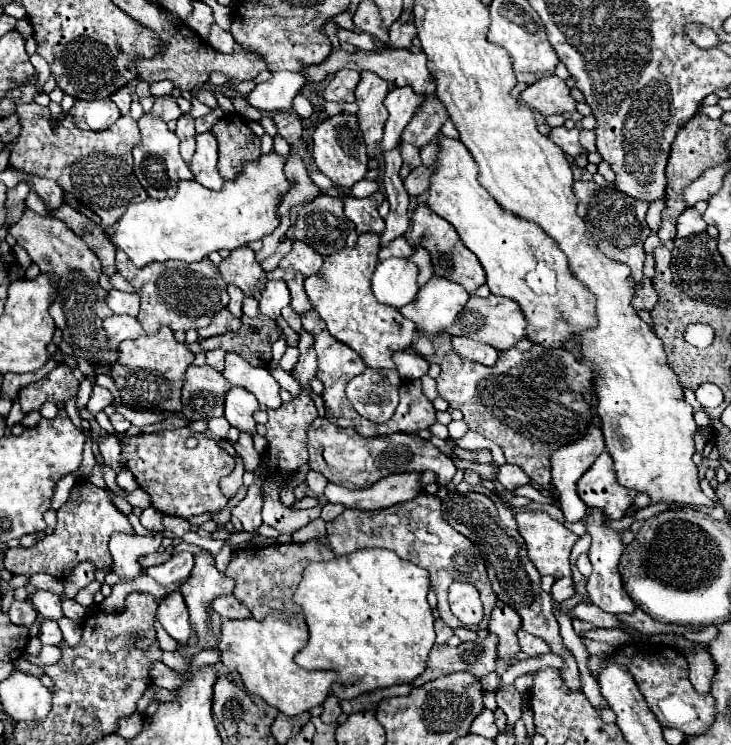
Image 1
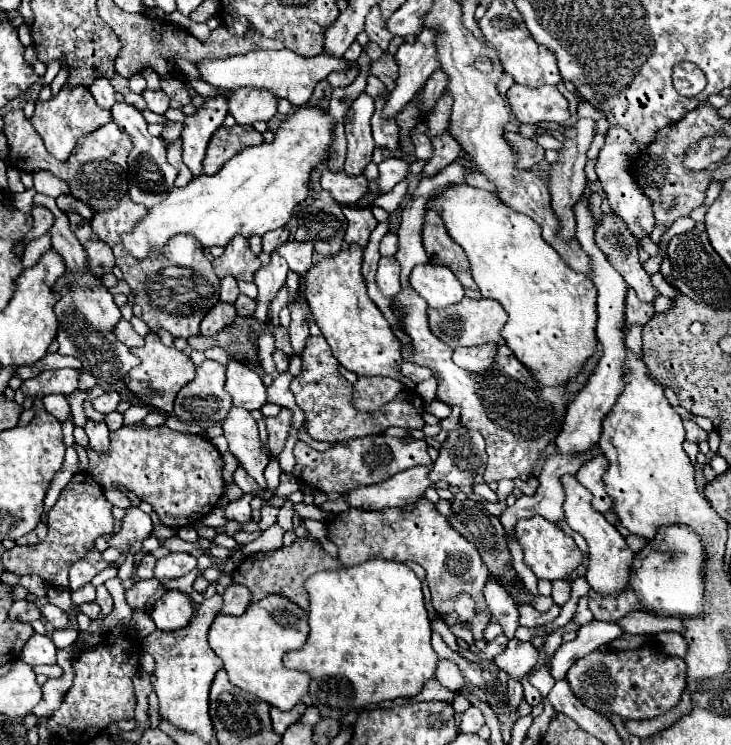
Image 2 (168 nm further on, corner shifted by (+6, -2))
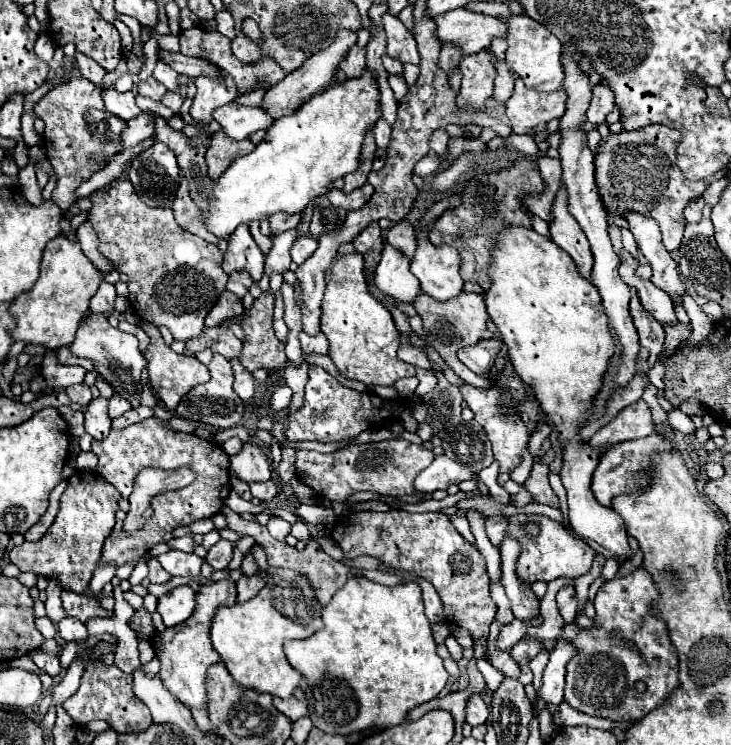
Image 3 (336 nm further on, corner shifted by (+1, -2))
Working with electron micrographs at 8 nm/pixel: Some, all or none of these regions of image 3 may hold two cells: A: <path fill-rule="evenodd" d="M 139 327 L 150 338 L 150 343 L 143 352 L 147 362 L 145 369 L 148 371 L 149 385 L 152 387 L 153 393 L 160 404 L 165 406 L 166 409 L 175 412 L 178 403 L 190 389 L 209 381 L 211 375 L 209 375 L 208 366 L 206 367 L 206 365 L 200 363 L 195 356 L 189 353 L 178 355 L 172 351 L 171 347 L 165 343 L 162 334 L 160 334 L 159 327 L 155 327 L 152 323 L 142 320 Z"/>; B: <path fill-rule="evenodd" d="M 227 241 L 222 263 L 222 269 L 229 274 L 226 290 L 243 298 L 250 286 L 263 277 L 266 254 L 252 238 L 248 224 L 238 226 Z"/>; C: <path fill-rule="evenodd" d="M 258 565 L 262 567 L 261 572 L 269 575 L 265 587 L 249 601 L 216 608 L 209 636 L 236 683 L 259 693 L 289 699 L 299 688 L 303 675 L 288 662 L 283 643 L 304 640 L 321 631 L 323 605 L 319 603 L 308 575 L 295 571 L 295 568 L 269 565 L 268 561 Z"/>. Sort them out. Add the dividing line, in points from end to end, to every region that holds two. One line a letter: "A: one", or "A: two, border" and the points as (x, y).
A: one
B: two, border (228, 273), (244, 270), (255, 281)
C: one

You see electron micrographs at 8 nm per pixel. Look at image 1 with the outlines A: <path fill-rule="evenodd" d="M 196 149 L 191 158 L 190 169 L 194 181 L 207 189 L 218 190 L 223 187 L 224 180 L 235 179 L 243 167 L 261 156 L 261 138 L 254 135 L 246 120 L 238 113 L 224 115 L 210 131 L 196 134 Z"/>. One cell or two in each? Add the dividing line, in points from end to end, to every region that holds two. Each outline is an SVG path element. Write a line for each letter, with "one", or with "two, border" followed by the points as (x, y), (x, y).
A: two, border (210, 129), (217, 142), (216, 169), (224, 179)

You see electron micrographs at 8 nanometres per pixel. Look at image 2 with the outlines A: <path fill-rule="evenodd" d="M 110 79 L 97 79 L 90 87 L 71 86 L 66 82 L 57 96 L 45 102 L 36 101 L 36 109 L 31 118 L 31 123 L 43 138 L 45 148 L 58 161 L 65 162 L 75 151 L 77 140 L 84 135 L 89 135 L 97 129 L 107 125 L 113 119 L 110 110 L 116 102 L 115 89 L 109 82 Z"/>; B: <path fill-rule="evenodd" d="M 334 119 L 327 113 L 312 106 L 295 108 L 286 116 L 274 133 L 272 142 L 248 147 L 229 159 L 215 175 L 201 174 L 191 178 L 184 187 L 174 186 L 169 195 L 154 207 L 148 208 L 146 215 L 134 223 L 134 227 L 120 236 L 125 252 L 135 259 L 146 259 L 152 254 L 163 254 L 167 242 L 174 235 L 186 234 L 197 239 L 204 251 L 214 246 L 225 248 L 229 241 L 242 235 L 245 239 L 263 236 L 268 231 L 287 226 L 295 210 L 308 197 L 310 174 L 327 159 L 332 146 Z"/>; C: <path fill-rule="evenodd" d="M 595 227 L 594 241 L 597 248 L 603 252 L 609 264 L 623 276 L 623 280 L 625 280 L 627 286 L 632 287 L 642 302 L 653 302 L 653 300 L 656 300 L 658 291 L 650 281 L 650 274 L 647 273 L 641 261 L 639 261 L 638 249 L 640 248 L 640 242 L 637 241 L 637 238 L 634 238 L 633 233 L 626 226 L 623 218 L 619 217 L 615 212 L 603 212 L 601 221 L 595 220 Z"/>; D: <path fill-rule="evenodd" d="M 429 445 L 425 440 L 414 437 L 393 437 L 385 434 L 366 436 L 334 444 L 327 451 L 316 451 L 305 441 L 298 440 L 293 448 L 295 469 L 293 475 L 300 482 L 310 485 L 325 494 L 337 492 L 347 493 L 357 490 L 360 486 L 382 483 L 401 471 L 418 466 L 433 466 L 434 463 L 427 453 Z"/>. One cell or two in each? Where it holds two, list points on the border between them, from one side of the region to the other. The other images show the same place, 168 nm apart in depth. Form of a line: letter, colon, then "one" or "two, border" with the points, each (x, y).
A: two, border (89, 88), (88, 91), (94, 100), (103, 108), (109, 110)
B: one
C: one
D: one

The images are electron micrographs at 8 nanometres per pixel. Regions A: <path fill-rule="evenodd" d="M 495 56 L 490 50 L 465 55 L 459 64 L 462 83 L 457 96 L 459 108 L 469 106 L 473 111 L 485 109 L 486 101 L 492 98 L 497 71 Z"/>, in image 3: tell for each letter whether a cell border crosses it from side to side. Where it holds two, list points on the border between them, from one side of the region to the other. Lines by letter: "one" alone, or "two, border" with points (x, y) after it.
A: one

